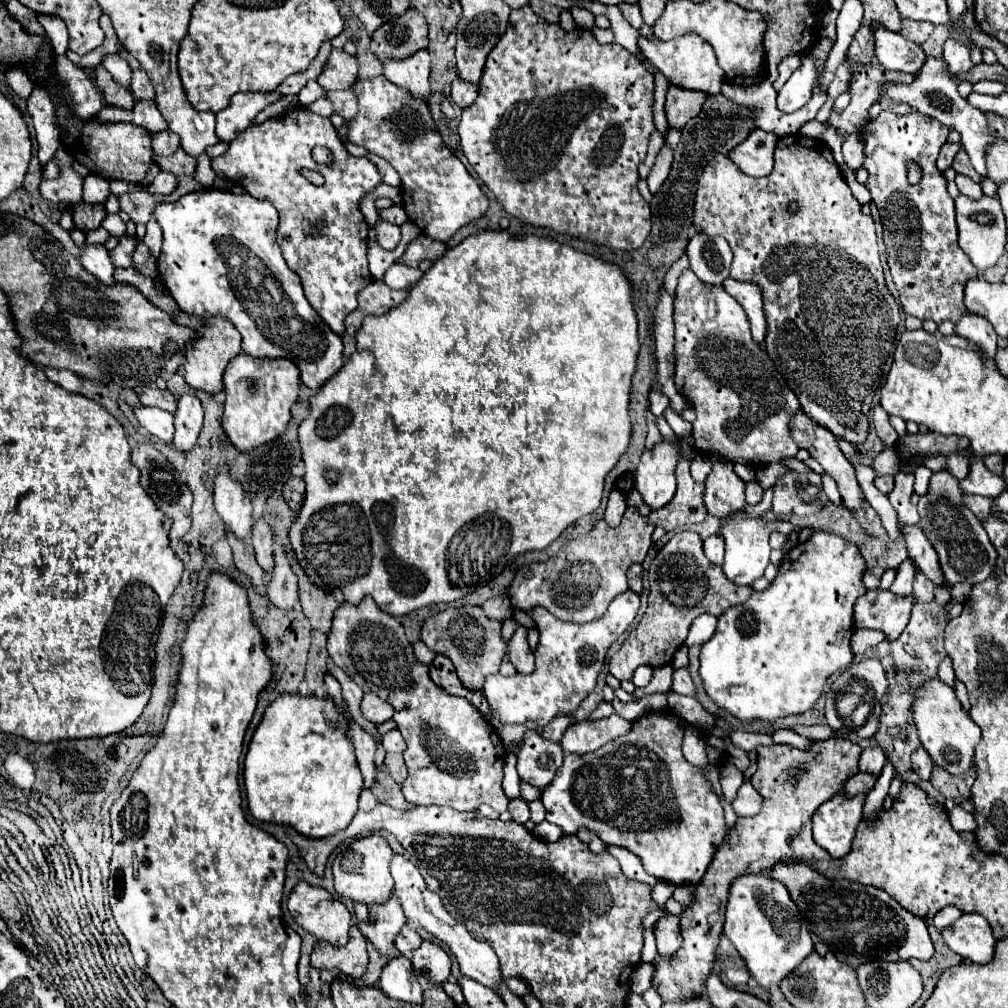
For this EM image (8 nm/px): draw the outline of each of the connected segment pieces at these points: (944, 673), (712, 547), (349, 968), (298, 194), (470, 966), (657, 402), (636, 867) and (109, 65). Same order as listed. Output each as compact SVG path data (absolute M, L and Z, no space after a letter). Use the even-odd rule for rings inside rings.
M946 655L938 667L938 677L946 683L950 683L950 687L954 687L954 669L952 669L952 659Z
M712 535L704 541L704 553L714 565L722 565L724 561L724 537L722 535Z
M356 925L350 929L350 939L342 947L334 947L328 941L318 941L314 945L314 951L310 955L312 965L318 969L340 969L342 973L360 979L368 965L368 953L366 953L366 937L360 933Z
M298 105L292 111L288 111L282 119L268 119L262 125L252 125L244 133L240 133L232 143L230 149L212 159L212 169L216 173L222 173L224 177L232 179L238 185L244 185L246 193L250 193L256 199L268 199L280 213L280 227L278 227L278 245L282 249L282 255L290 269L296 269L296 273L302 277L304 293L308 303L316 309L316 313L328 323L328 327L336 335L344 335L344 319L354 307L358 305L358 293L372 283L372 275L368 269L368 257L366 257L366 245L368 245L368 223L364 221L364 215L360 213L360 199L370 189L374 189L382 177L374 163L370 163L366 157L352 157L342 141L336 135L336 129L332 127L328 117L320 117L306 107ZM320 145L326 147L332 153L330 165L320 165L312 157L312 149ZM298 169L316 169L324 175L326 183L322 187L312 185L308 179L304 179Z
M404 855L392 857L390 871L394 877L394 893L400 899L400 905L404 907L408 921L426 927L434 937L438 937L442 943L446 943L450 947L450 951L456 955L464 977L470 977L470 979L474 979L474 981L478 981L478 983L482 983L498 993L498 985L502 983L502 973L500 973L500 961L498 961L498 955L494 953L494 949L486 941L474 939L462 923L458 923L450 917L450 913L444 909L440 897L436 893L430 893L430 889L426 887L418 867L412 865Z
M652 391L650 393L650 411L654 415L662 415L668 405L670 405L670 399L662 391Z
M608 845L606 849L612 857L618 859L622 871L626 877L634 879L634 881L642 881L642 883L648 883L648 885L656 885L658 879L656 877L650 877L644 869L642 869L642 863L638 861L638 857L634 857L634 853L630 853L626 847L616 847L616 845Z
M114 55L114 57L106 57L106 65L104 65L110 75L114 77L114 81L122 87L126 87L128 91L132 91L130 87L130 79L132 79L132 69L128 67L128 63L120 57L120 55Z

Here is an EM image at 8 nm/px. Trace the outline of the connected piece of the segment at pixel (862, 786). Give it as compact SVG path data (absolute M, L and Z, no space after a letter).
M856 773L854 777L850 777L850 781L846 781L844 791L854 795L854 793L868 793L876 783L876 775L872 773Z

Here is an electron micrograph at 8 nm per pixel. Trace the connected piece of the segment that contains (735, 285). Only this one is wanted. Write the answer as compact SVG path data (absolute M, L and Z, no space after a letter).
M726 279L724 281L726 293L730 293L744 309L750 329L752 329L752 339L758 345L764 345L766 337L766 317L764 317L764 307L762 307L762 293L760 287L754 283L744 283L736 279Z

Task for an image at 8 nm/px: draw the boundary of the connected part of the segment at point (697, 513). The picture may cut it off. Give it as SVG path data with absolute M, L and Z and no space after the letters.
M682 459L676 467L676 477L678 477L678 491L674 499L648 515L648 521L656 527L664 527L666 531L674 531L684 525L692 523L702 523L704 517L708 515L702 493L704 493L704 483L698 483L690 475L690 461Z

